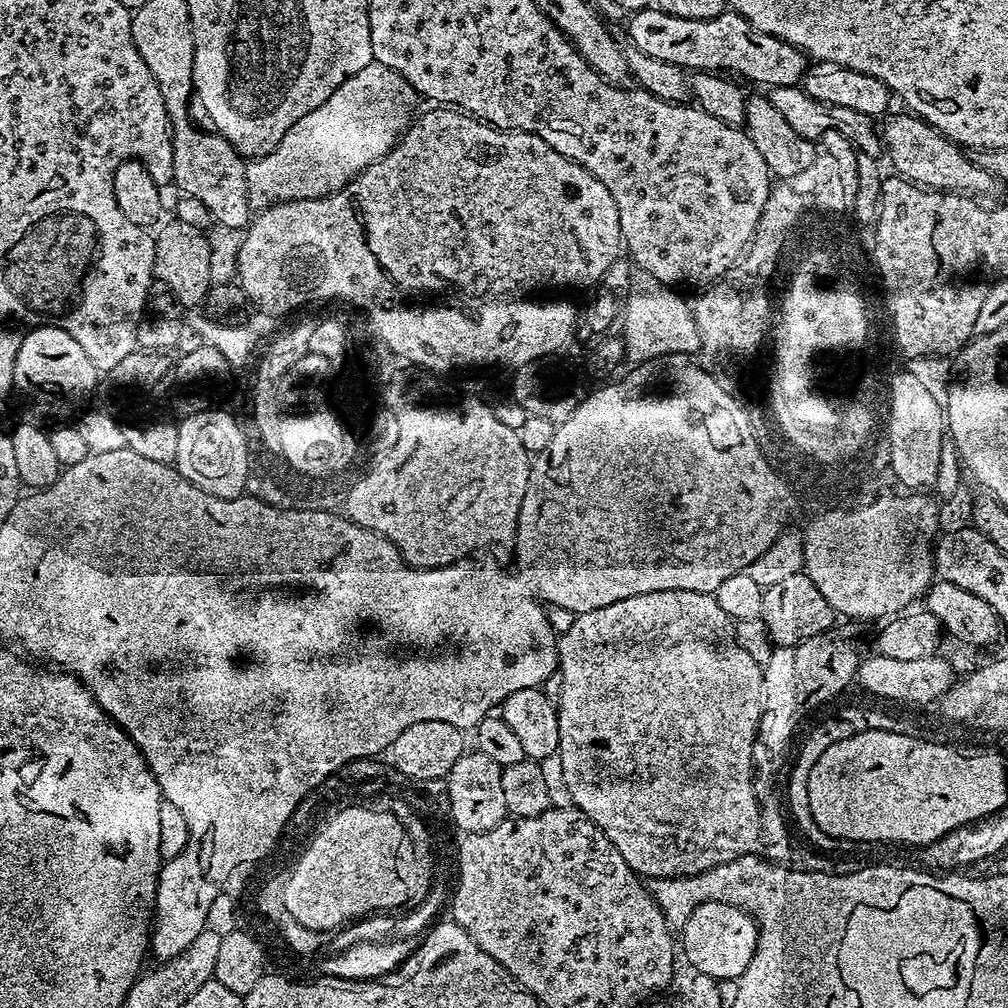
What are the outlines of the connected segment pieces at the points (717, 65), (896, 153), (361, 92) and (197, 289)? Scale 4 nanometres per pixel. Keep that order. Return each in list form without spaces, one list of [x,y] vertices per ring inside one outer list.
[[[649,6],[631,13],[627,17],[627,24],[627,39],[638,46],[642,54],[654,54],[654,58],[662,58],[662,62],[674,62],[685,70],[723,70],[737,77],[745,76],[756,84],[768,84],[769,89],[774,89],[799,85],[810,68],[809,57],[799,48],[770,34],[762,34],[750,26],[746,18],[731,10],[705,20],[687,20]]]
[[[903,114],[904,116],[892,116],[889,115],[888,120],[882,124],[882,144],[886,149],[886,156],[892,159],[892,164],[897,173],[903,176],[904,179],[911,181],[912,184],[921,185],[929,190],[939,190],[941,192],[959,191],[959,192],[971,192],[974,194],[980,194],[976,192],[988,192],[994,185],[993,176],[986,170],[979,169],[973,161],[968,160],[967,155],[962,151],[960,145],[956,144],[952,140],[949,140],[947,136],[941,134],[937,128],[933,128],[931,124],[920,119],[915,114]]]
[[[375,62],[362,66],[322,106],[298,118],[270,154],[245,163],[250,206],[259,210],[281,200],[313,200],[347,189],[356,175],[387,154],[408,131],[416,103],[416,91],[402,74]]]
[[[177,218],[170,219],[169,224],[161,223],[160,232],[156,237],[156,261],[154,262],[153,277],[160,280],[165,289],[171,292],[177,305],[192,308],[195,304],[203,305],[214,283],[212,278],[212,240],[204,237],[204,232],[199,227],[190,225],[189,222]]]

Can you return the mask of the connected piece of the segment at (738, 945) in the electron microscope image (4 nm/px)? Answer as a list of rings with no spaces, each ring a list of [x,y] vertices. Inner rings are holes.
[[[707,900],[705,904],[697,904],[687,920],[683,921],[682,928],[682,956],[693,964],[696,972],[712,976],[716,980],[738,978],[750,966],[750,958],[754,958],[758,929],[752,915],[743,908]]]

